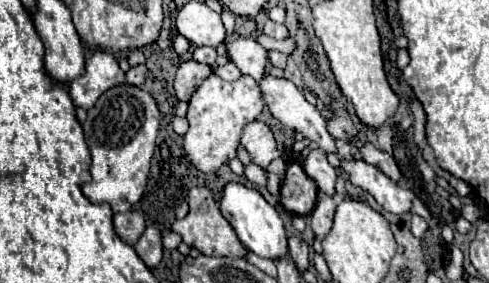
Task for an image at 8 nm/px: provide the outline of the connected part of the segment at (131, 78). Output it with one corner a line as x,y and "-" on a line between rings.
136,66
136,68
130,68
128,74
126,74
126,84
132,84
132,86
142,86
144,80
146,80
146,66

